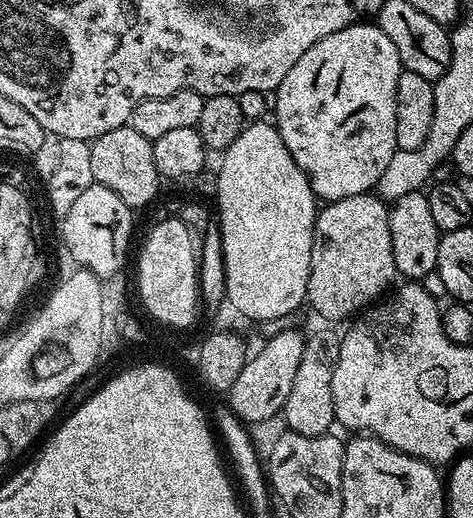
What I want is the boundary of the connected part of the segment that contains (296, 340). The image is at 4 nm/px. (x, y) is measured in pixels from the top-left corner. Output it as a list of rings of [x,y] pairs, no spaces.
[[[280,330],[253,358],[251,355],[245,361],[242,372],[238,372],[238,380],[226,391],[227,405],[244,423],[268,422],[283,411],[286,396],[290,396],[290,388],[294,388],[298,364],[302,364],[304,339],[305,335],[296,330]]]

